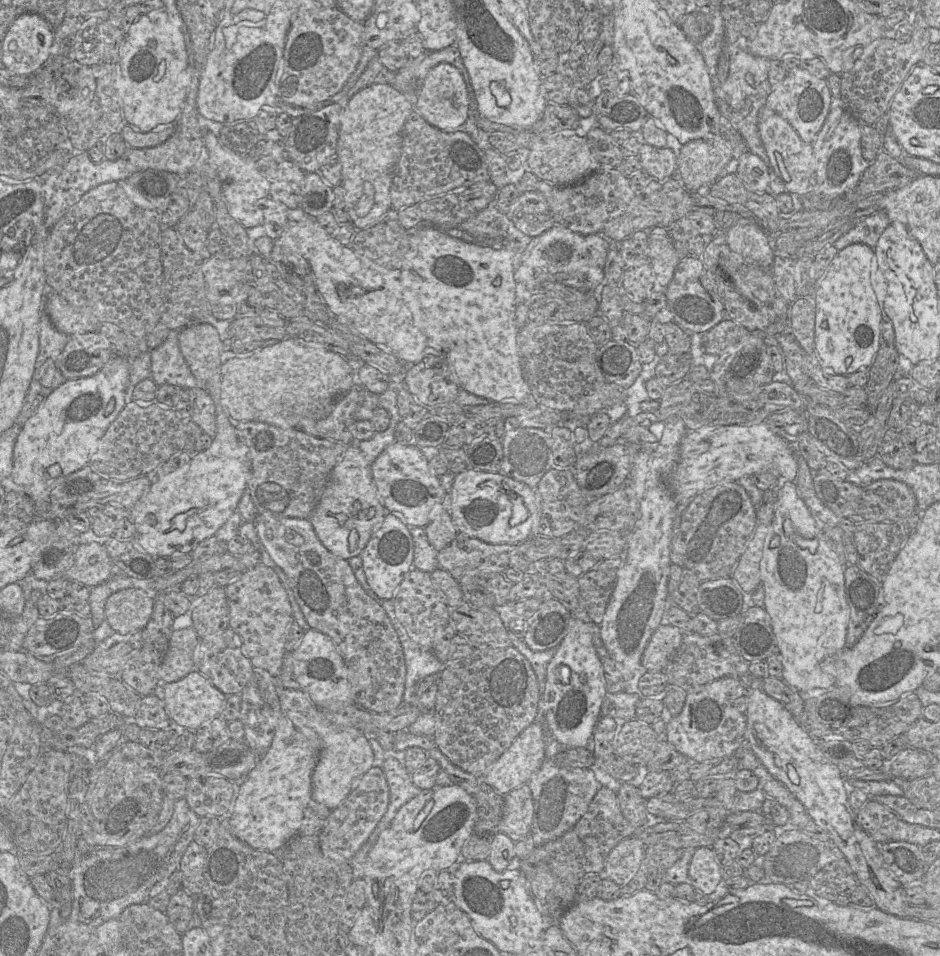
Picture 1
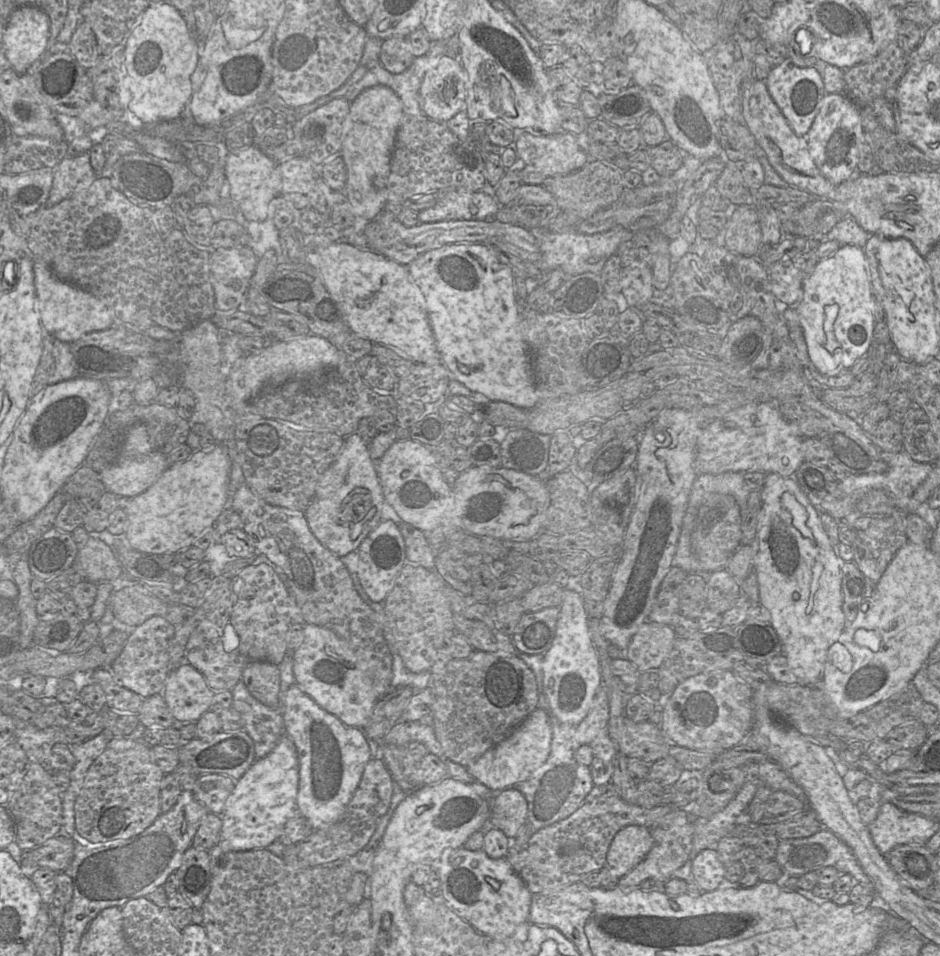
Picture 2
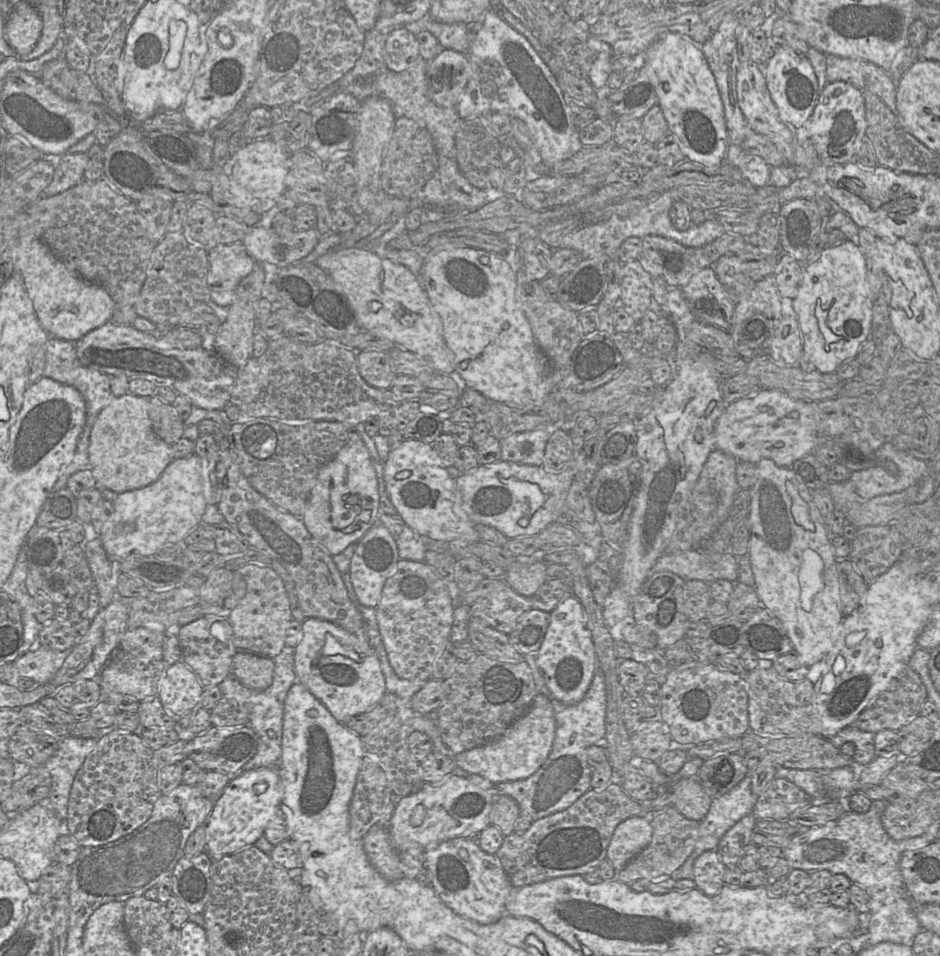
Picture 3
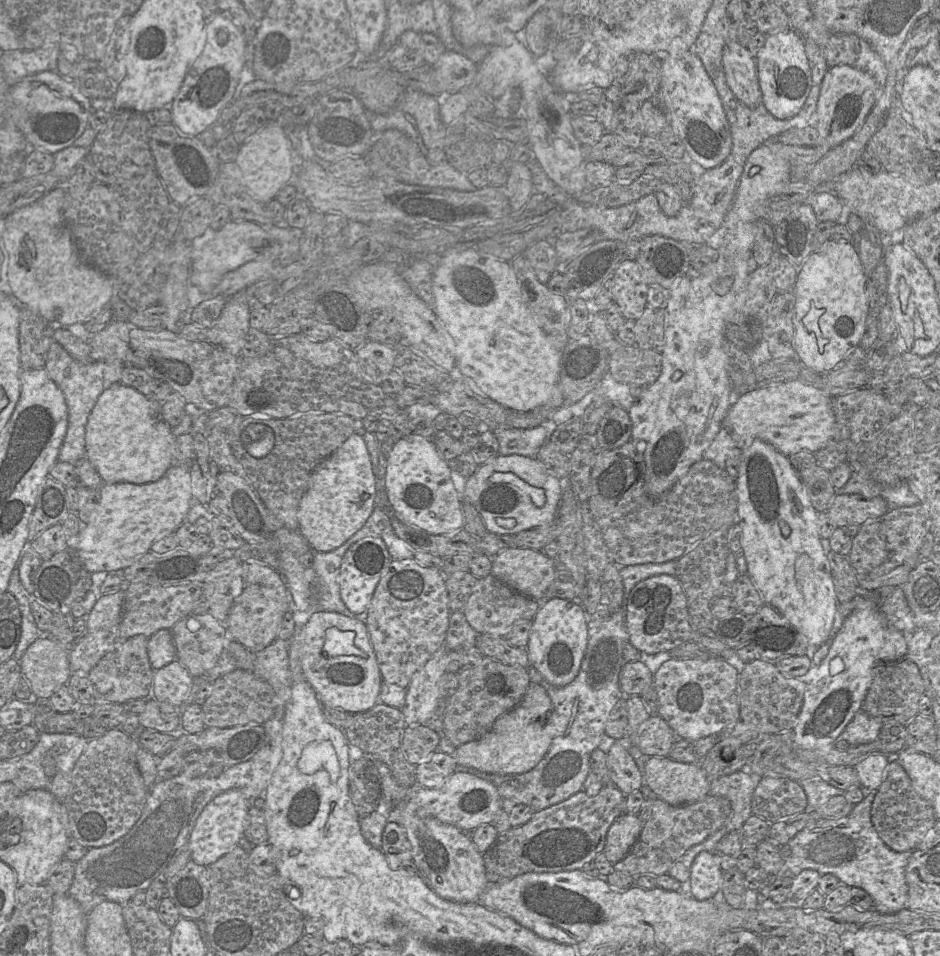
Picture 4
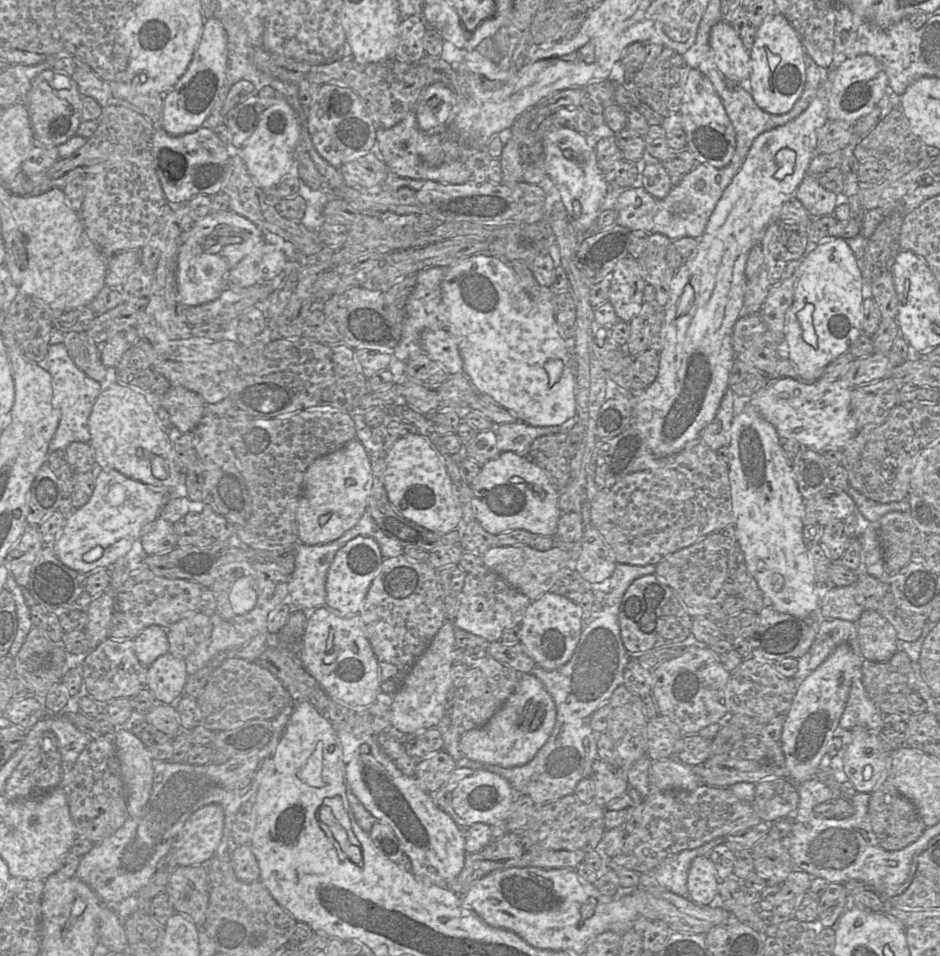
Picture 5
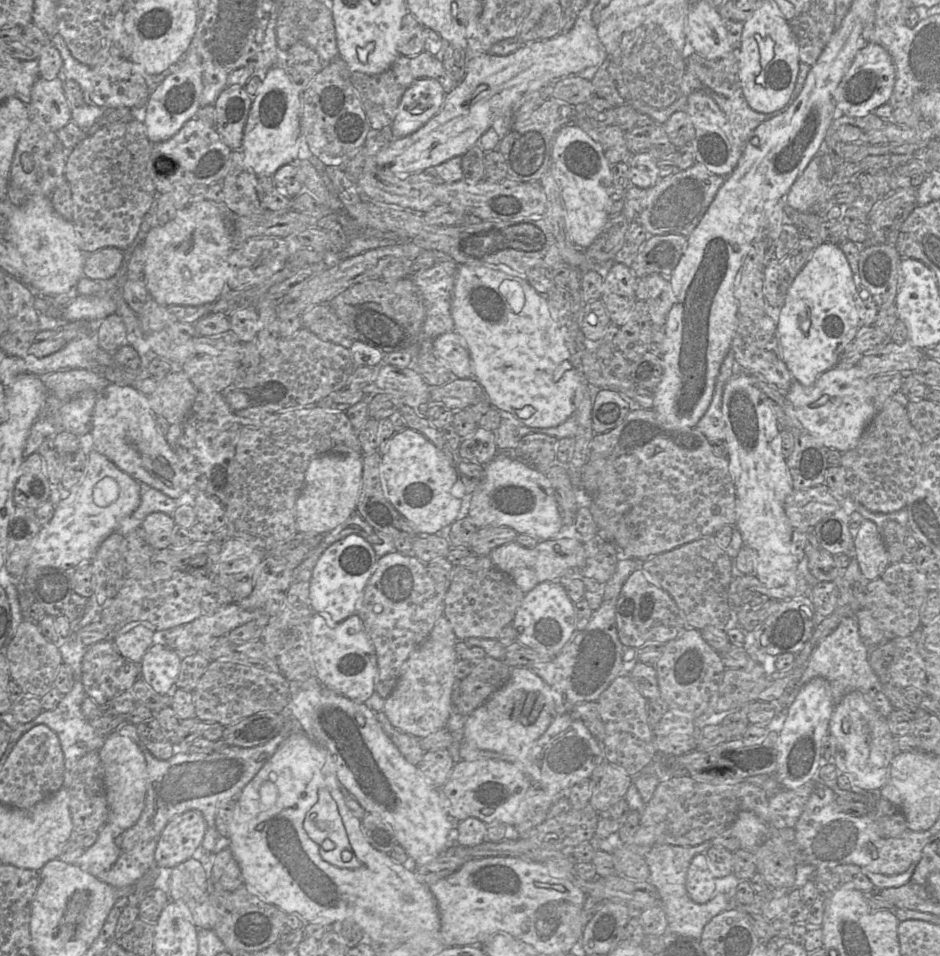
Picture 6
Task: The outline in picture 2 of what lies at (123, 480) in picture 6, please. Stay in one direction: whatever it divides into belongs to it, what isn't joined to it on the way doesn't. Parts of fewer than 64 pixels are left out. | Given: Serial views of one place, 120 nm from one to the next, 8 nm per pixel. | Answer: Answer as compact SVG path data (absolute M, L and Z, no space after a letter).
M218 443L210 452L193 451L183 462L170 464L156 482L143 493L125 500L127 529L125 536L131 547L140 552L163 555L178 553L194 546L207 528L214 528L228 499L231 460L228 449Z

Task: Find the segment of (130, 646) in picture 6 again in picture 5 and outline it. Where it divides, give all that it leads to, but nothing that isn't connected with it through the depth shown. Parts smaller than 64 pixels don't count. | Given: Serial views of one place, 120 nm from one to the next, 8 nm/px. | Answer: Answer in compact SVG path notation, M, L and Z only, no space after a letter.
M159 626L145 628L134 640L139 662L148 668L158 657L169 653L167 630Z

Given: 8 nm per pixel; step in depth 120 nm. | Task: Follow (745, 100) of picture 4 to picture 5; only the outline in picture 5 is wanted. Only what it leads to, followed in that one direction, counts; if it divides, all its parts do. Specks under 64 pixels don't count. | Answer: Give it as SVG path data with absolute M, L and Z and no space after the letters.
M720 20L710 30L709 44L715 64L727 80L746 84L750 72L750 54L732 26Z

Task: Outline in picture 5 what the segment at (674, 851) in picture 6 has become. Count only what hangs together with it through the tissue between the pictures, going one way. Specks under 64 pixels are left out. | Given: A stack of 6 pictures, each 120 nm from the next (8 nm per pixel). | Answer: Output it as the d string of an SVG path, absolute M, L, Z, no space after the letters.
M718 837L700 847L684 850L667 857L654 869L657 881L668 891L689 898L687 879L691 862L697 856L708 855L716 845L724 843L724 839L725 837Z

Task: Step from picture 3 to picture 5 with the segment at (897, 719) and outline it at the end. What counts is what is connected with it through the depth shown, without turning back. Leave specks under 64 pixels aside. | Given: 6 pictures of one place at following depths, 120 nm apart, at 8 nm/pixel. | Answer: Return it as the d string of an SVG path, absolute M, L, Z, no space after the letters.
M899 649L887 662L862 660L862 683L869 698L884 714L898 715L907 722L913 714L908 705L908 696L912 689L908 685L908 674L912 670L909 656Z

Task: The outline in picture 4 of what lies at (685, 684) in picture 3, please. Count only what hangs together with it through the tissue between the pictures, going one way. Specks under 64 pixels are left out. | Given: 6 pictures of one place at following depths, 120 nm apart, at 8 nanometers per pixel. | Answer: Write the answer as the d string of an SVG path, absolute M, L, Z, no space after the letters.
M719 656L703 659L670 658L653 675L653 687L658 696L658 714L679 739L692 742L719 734L740 720L738 674L742 665L730 665Z

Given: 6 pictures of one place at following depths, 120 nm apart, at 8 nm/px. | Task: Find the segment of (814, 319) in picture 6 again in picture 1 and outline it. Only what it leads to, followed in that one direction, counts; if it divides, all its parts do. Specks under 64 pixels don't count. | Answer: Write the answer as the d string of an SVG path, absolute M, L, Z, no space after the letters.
M862 243L837 252L814 291L814 348L828 371L850 375L870 368L881 345L882 312L873 290L876 260L874 250Z

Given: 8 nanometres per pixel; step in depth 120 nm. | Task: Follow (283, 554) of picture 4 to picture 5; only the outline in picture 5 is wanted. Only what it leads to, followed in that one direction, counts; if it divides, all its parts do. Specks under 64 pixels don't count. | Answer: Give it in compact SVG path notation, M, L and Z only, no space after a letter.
M341 536L323 545L295 545L295 568L289 577L289 603L304 613L326 607L326 578L337 553L349 540Z

